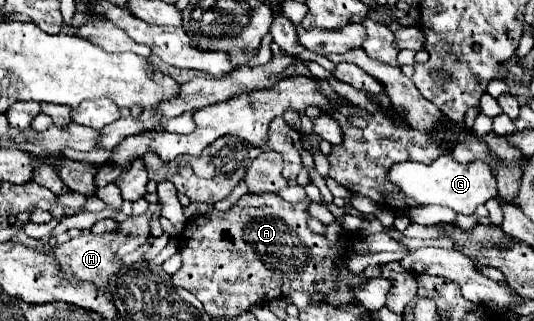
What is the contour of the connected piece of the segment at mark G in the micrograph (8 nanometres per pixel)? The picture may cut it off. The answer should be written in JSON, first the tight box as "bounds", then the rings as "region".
{"bounds":[387,154,497,214],"region":[[[447,154],[439,156],[433,164],[401,162],[389,168],[387,178],[411,200],[417,204],[437,204],[453,208],[461,214],[473,214],[479,204],[485,204],[489,198],[497,196],[497,182],[485,162],[459,164],[453,162]]]}

